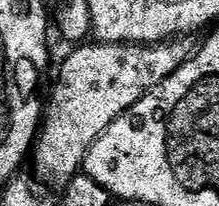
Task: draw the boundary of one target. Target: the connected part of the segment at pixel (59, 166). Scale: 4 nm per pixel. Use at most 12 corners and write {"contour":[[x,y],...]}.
{"contour":[[188,38],[73,47],[30,160],[62,190]]}

